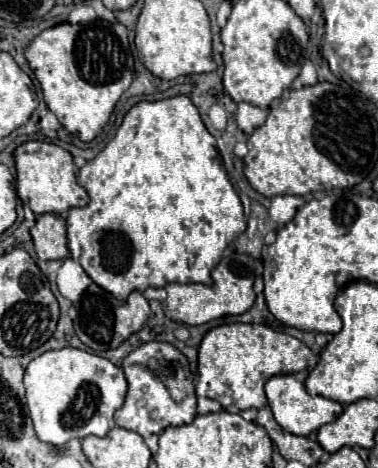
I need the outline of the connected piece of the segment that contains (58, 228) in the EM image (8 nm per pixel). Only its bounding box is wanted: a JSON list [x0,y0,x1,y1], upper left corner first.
[31,214,69,260]

